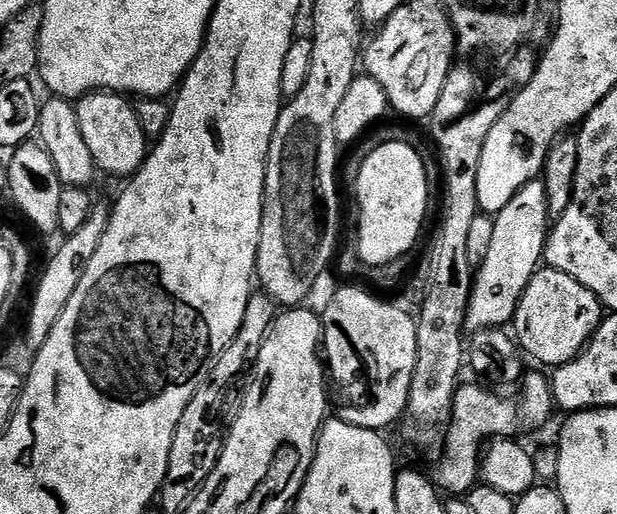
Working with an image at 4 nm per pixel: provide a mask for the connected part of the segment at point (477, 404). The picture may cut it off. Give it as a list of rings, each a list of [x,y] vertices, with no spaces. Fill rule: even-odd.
[[[528,373],[522,379],[523,386],[523,410],[519,407],[519,402],[515,398],[506,398],[503,394],[494,394],[486,385],[467,386],[460,385],[455,392],[455,399],[451,408],[450,421],[445,427],[445,433],[441,438],[441,449],[443,455],[439,458],[439,463],[435,466],[433,481],[440,491],[446,492],[451,496],[465,496],[470,490],[475,489],[481,478],[481,463],[485,453],[485,447],[492,440],[511,440],[516,437],[515,433],[524,426],[527,430],[539,430],[551,418],[551,413],[556,413],[555,397],[551,394],[551,379],[546,373]]]

